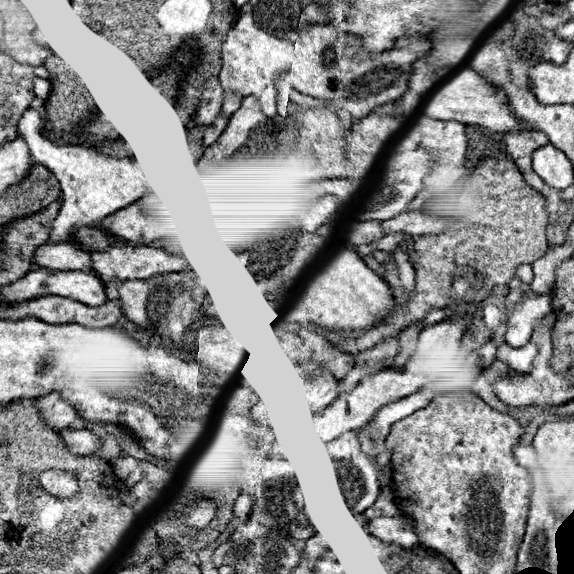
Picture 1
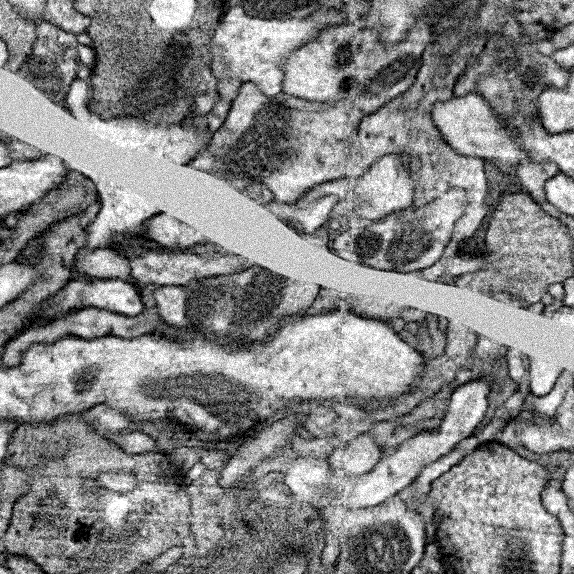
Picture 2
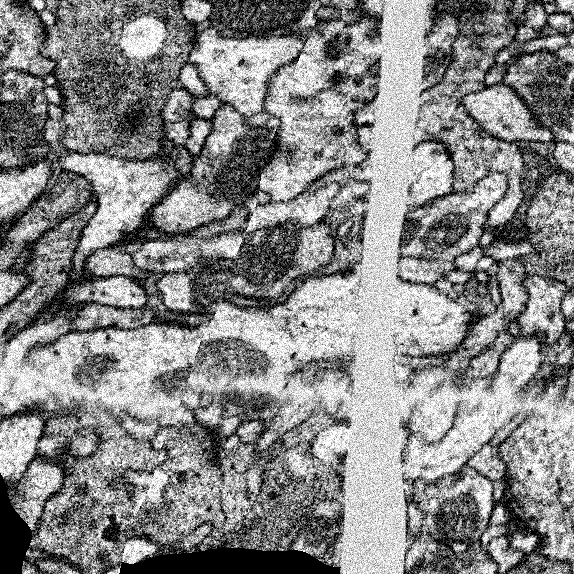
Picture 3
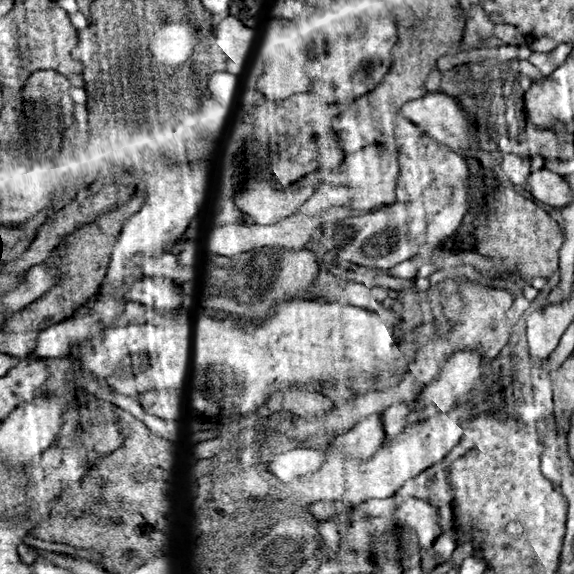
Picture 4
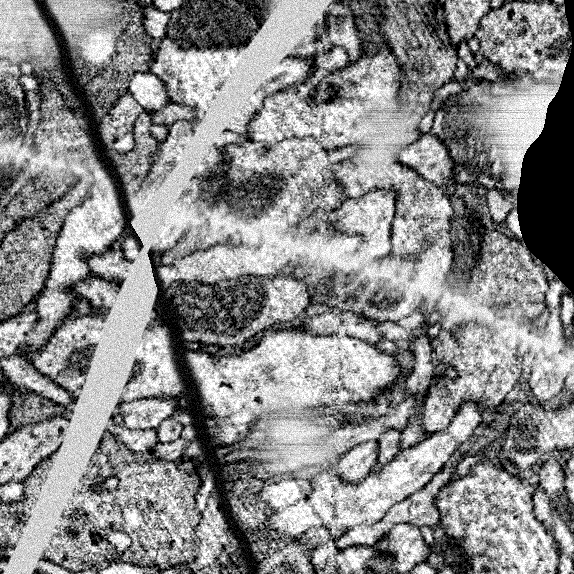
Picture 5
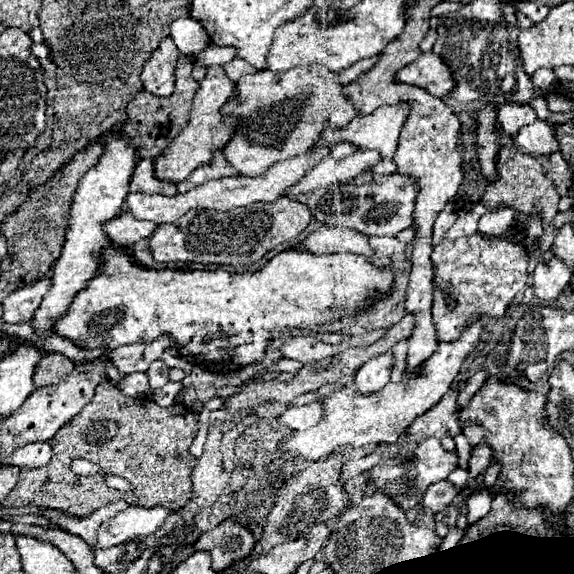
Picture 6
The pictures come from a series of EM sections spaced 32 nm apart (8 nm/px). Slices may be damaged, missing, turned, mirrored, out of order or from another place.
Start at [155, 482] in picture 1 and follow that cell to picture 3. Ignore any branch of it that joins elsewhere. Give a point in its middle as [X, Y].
[250, 432]

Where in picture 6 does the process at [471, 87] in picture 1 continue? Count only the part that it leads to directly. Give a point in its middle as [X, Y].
[430, 72]

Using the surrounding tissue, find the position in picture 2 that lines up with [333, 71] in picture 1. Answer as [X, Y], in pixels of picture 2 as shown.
[348, 70]

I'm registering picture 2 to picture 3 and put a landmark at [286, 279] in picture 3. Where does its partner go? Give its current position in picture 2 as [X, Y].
[268, 318]

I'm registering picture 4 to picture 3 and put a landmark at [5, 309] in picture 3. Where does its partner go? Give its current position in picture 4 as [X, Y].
[40, 302]

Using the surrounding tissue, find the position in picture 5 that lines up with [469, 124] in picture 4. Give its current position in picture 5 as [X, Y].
[456, 165]

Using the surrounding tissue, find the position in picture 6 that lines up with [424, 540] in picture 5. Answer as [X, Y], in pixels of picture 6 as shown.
[446, 454]

